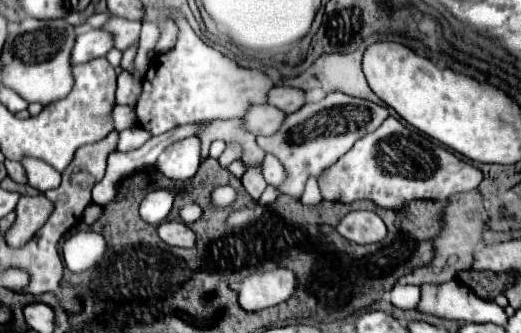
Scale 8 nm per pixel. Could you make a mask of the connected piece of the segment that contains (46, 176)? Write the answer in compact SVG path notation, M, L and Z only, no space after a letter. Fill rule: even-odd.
M23 157L21 159L27 183L35 189L39 189L41 193L47 189L55 189L61 183L61 173L57 169L53 169L49 163L45 163L43 159L37 157Z

